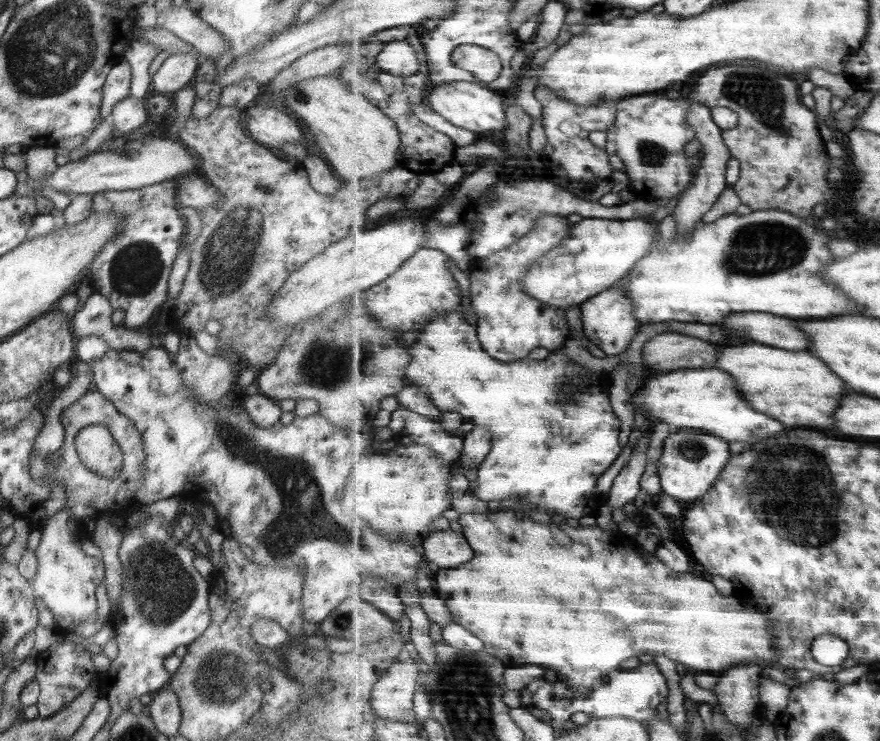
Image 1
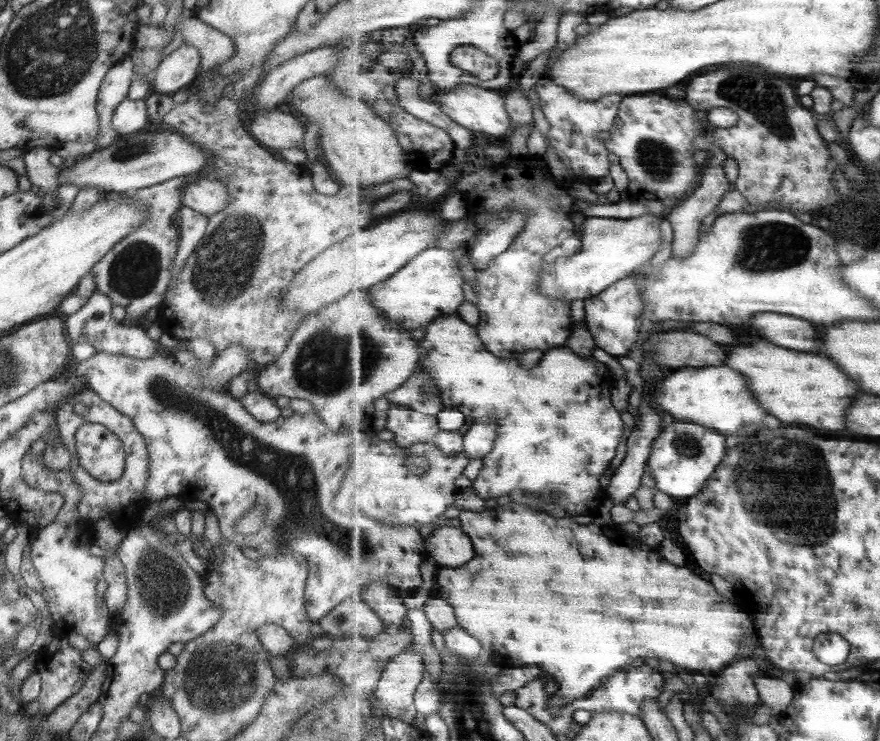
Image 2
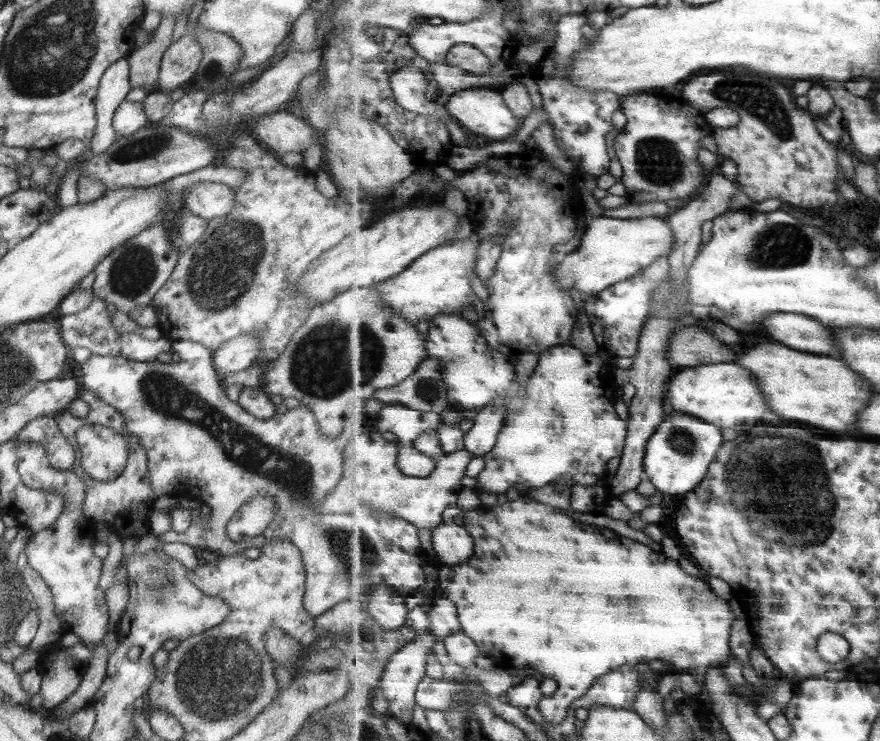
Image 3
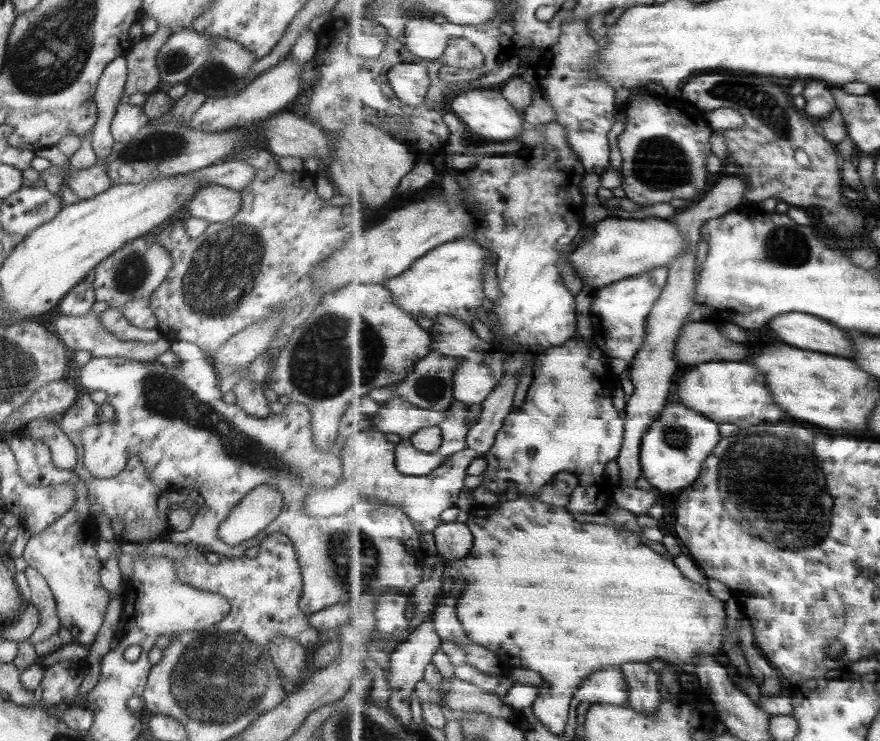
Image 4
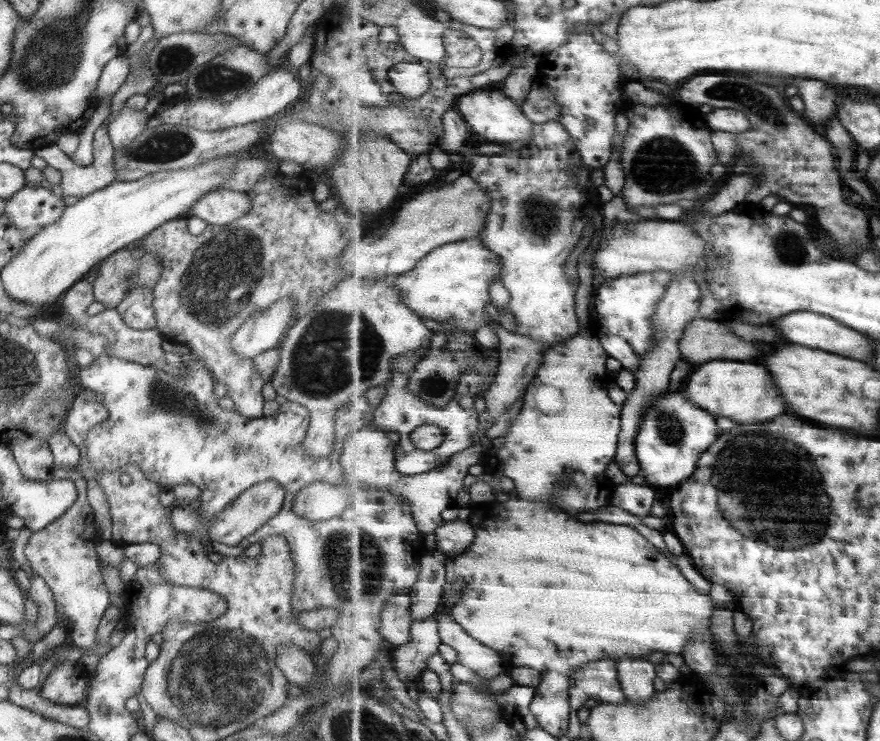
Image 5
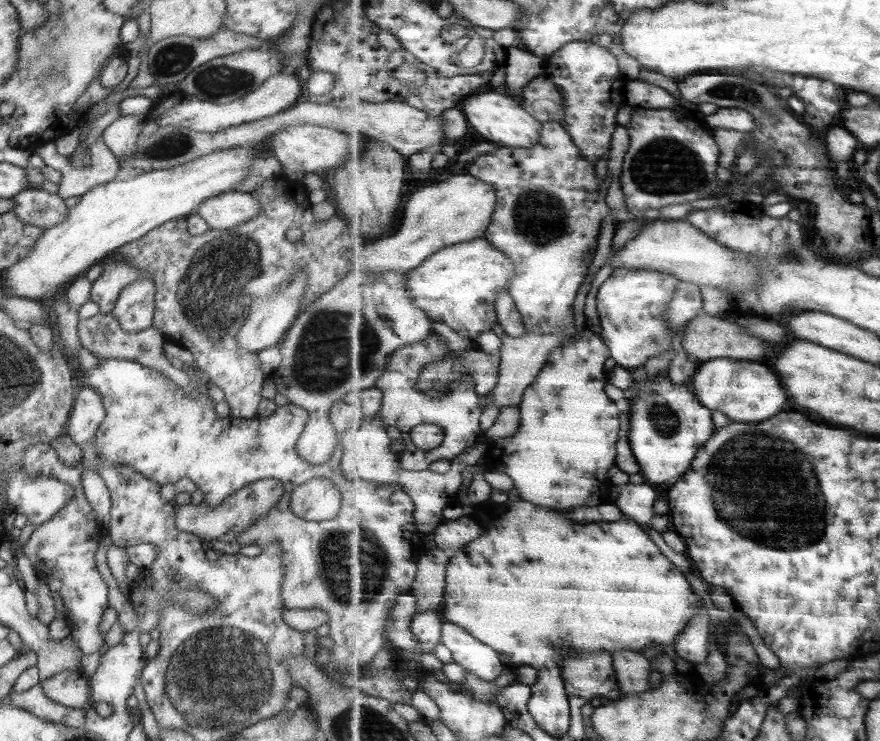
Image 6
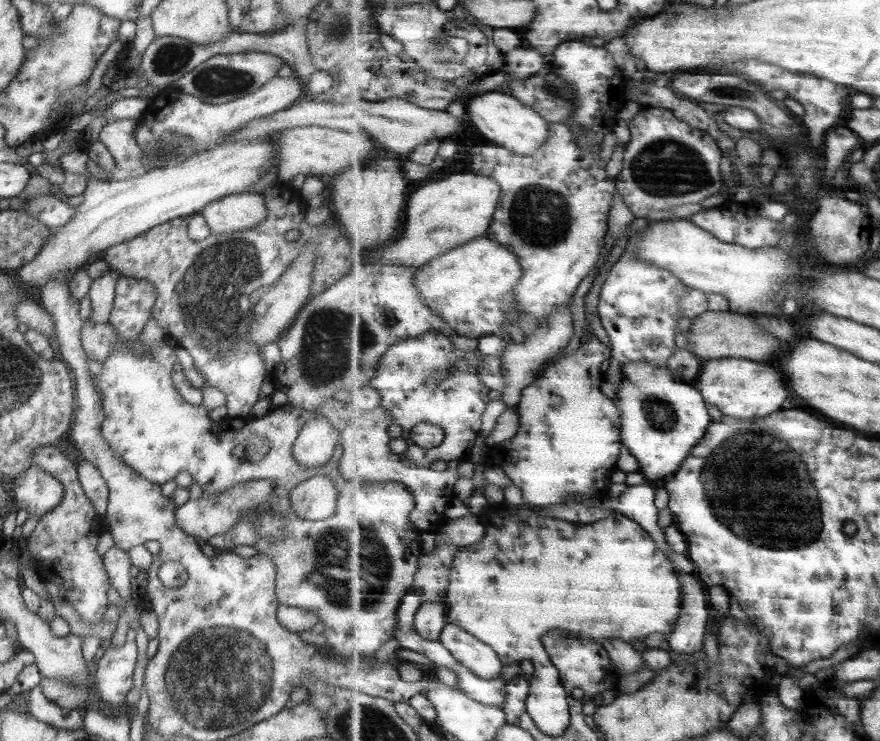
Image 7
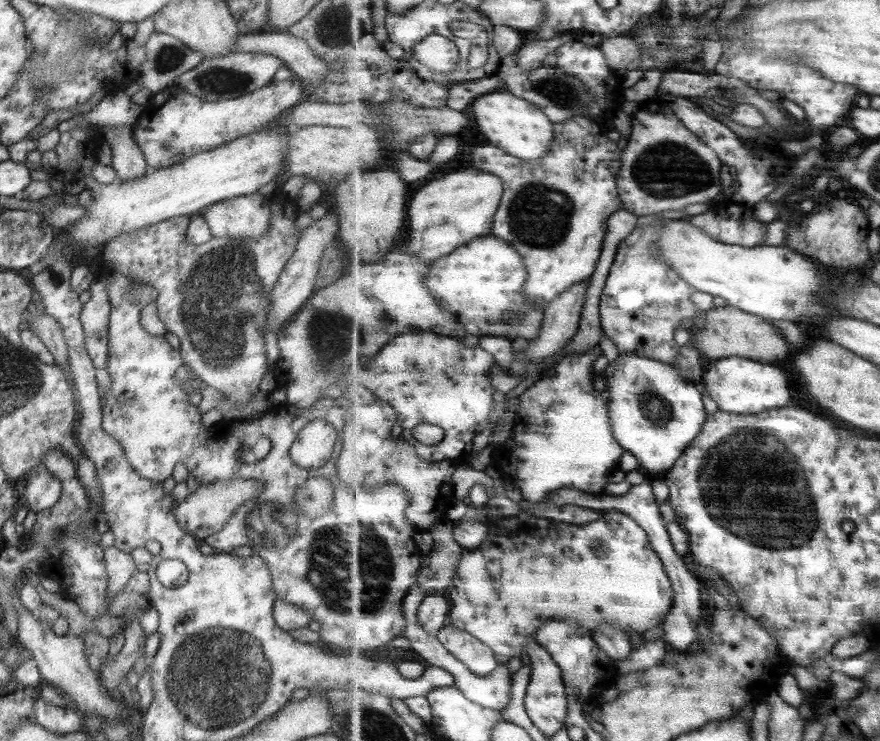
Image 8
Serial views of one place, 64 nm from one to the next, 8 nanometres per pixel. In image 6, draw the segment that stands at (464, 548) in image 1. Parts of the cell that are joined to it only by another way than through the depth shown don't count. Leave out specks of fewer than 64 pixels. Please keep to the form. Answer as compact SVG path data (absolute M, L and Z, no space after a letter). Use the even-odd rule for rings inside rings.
M462 515L437 526L433 536L436 548L453 549L457 553L471 541L477 539L481 535L481 531L483 531L482 526L472 515Z

